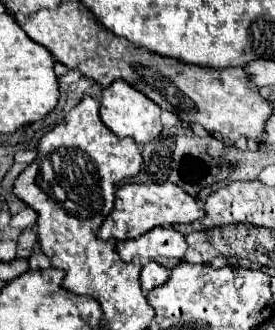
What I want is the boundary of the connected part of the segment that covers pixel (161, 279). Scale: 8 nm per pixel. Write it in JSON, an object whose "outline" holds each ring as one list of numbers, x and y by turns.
{"outline":[[147,261,141,269,141,287,147,293,147,291,163,285,167,281,167,277,169,277,169,271,163,265,159,265,155,261]]}

